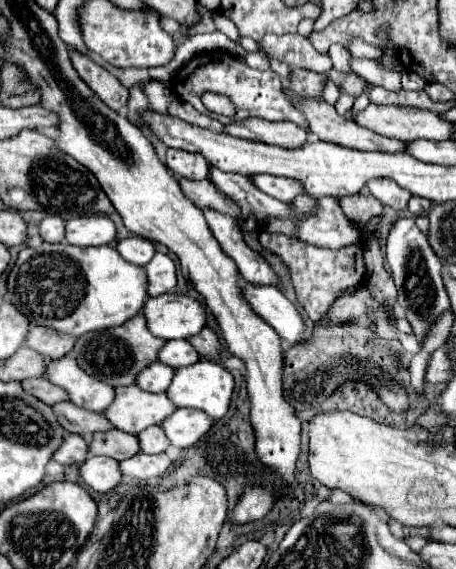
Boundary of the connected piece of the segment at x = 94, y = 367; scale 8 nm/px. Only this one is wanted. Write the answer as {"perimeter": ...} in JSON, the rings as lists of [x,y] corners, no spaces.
{"perimeter":[[[138,314],[122,326],[88,332],[86,336],[80,336],[72,348],[72,354],[84,372],[88,372],[90,376],[96,376],[98,380],[116,388],[116,386],[134,384],[138,372],[142,372],[146,366],[156,362],[156,352],[160,350],[162,344],[164,344],[164,340],[158,340],[156,336],[152,336],[146,328],[144,316]]]}

